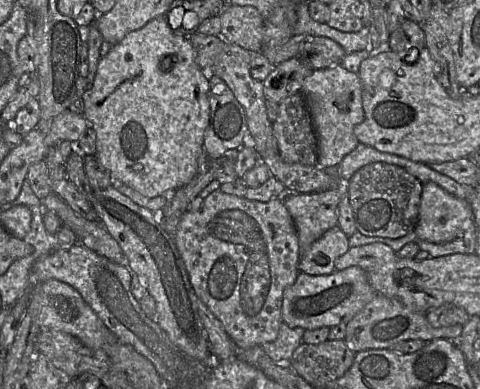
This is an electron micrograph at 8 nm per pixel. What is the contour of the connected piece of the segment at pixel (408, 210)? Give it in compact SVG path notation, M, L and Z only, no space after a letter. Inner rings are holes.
M383 162L368 164L348 181L348 197L357 231L369 237L398 239L413 232L423 184L404 168Z

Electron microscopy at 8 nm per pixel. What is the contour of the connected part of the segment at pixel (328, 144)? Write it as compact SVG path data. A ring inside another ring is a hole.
M340 64L314 70L303 82L301 91L307 101L318 140L320 168L339 165L353 151L359 141L354 134L356 125L365 118L362 103L362 83L359 76Z

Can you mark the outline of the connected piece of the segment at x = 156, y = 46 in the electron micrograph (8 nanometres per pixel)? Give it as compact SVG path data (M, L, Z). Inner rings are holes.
M166 16L150 20L144 27L128 33L121 42L111 46L108 53L100 58L92 87L82 96L84 116L91 123L97 134L96 158L110 172L114 180L119 180L150 198L160 196L168 190L177 190L190 183L198 173L198 159L203 152L204 134L210 119L210 83L208 80L212 75L208 75L198 66L195 50L187 36L173 30Z

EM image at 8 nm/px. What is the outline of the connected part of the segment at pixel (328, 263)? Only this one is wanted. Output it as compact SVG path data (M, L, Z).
M338 226L326 231L305 251L299 271L309 275L328 275L335 272L335 261L349 250L349 237Z

